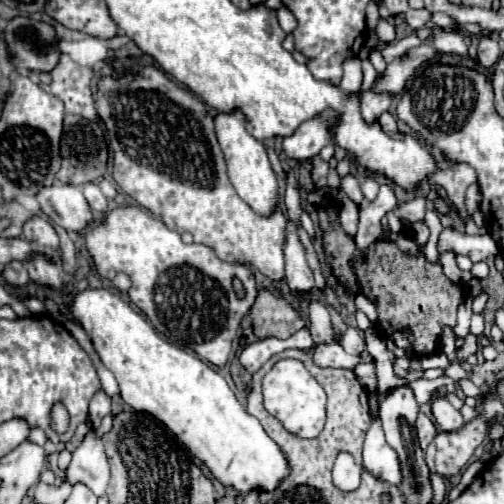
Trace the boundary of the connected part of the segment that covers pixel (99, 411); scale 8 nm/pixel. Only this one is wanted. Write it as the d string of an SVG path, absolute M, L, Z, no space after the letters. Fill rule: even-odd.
M98 390L90 402L90 416L92 416L92 424L98 428L100 426L100 420L110 414L110 406L112 406L112 400L110 396L104 392L104 390Z

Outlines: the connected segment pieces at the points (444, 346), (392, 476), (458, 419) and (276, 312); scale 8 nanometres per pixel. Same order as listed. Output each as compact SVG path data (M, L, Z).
M446 327L442 334L442 339L440 341L441 350L444 352L449 360L456 359L456 348L455 348L455 335L453 329Z
M378 418L372 420L372 428L366 434L364 442L364 454L362 454L362 470L370 472L372 476L388 482L388 484L400 484L400 462L396 452L388 446L382 424Z
M436 394L430 404L432 404L432 416L434 416L440 430L444 430L444 432L458 430L464 424L460 410L452 408L452 402L448 400L448 396Z
M260 290L258 298L250 310L252 328L258 338L288 338L300 328L304 328L304 320L300 314L280 296L274 296L270 290Z

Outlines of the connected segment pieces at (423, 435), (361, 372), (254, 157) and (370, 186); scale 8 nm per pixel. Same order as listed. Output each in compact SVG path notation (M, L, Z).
M418 414L418 422L416 422L416 430L418 430L418 440L420 440L420 446L422 450L426 450L426 446L434 440L436 436L436 426L434 422L426 416L426 414Z
M370 362L370 364L358 364L356 370L354 370L354 374L356 374L358 382L368 392L372 392L376 388L376 366L374 366L374 362Z
M234 110L230 114L216 116L216 136L228 164L228 178L236 188L238 196L260 216L274 214L278 204L278 178L270 166L262 142L258 142L250 132L246 132L246 120L242 112Z
M364 178L362 180L362 194L364 194L366 200L372 202L376 198L376 194L378 194L378 182L374 178Z

